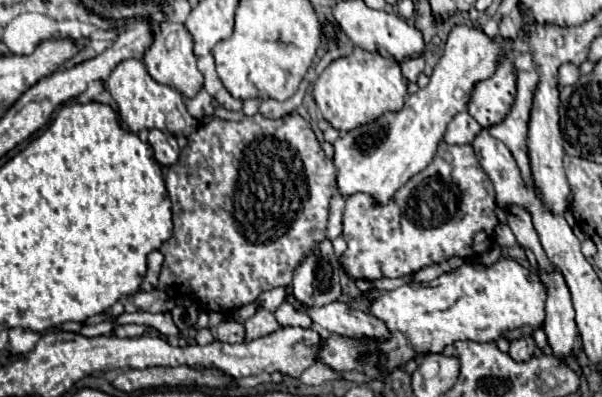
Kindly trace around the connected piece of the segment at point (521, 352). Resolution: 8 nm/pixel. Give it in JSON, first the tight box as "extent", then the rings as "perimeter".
{"extent":[509,336,535,362],"perimeter":[[[523,336],[523,338],[513,340],[511,348],[509,348],[509,356],[517,362],[531,358],[533,352],[535,352],[535,340],[531,336]]]}

